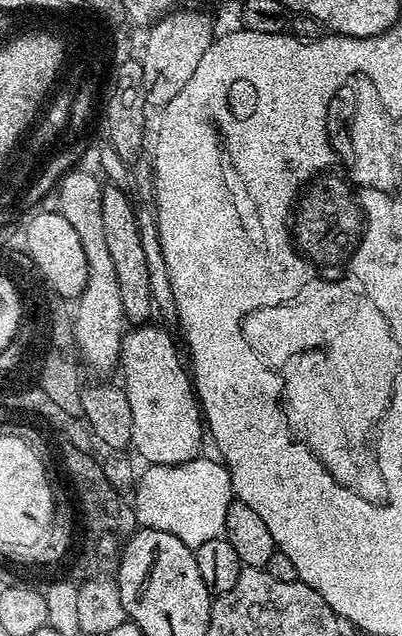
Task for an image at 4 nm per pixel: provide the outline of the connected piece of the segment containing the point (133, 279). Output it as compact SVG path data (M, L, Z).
M105 185L102 192L102 221L106 231L106 245L114 259L114 272L118 275L118 289L122 295L125 319L132 324L144 324L152 314L152 270L148 267L148 254L144 251L144 238L140 235L140 222L132 208L131 197L118 188Z

